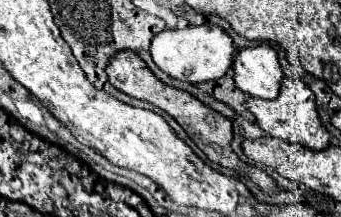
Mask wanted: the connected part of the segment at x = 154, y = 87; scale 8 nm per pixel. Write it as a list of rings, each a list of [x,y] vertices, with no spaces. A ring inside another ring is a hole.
[[[120,50],[114,58],[110,58],[108,66],[106,66],[106,74],[108,74],[108,82],[118,88],[120,92],[128,94],[128,96],[134,96],[134,98],[140,98],[140,100],[146,100],[150,104],[154,104],[156,108],[160,110],[166,110],[184,130],[186,134],[194,140],[194,144],[208,156],[208,158],[216,162],[223,167],[232,169],[240,176],[248,176],[252,178],[252,182],[256,182],[262,190],[268,190],[268,192],[274,192],[278,190],[278,186],[274,184],[274,180],[270,176],[266,176],[266,172],[258,170],[256,166],[250,166],[250,164],[244,164],[230,148],[230,142],[232,142],[232,122],[210,110],[208,106],[204,106],[200,100],[196,100],[192,94],[184,92],[184,90],[178,90],[178,88],[170,88],[166,84],[162,84],[144,64],[144,60],[132,52],[132,50]]]

